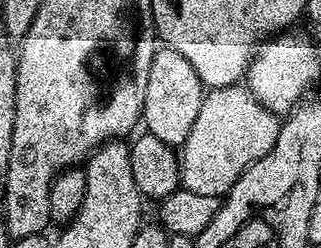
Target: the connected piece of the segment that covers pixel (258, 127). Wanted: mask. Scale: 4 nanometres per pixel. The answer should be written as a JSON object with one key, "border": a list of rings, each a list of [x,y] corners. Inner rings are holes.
{"border":[[[237,83],[208,89],[202,99],[202,107],[198,107],[198,119],[194,119],[194,127],[190,127],[190,135],[186,135],[182,148],[179,150],[181,186],[194,195],[214,195],[223,198],[234,187],[234,183],[252,166],[262,159],[274,147],[274,139],[278,139],[281,118],[270,112],[249,91],[247,84]]]}

